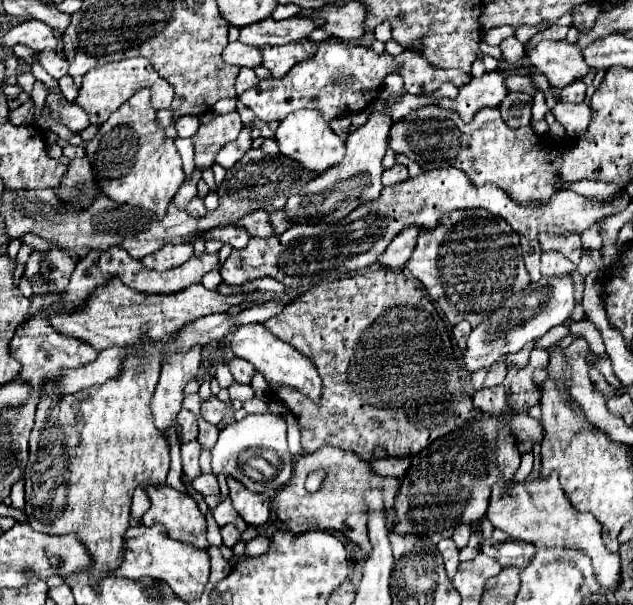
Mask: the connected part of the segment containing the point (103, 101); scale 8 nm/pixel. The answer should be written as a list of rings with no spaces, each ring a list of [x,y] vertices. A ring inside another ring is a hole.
[[[128,58],[128,60],[120,60],[120,62],[112,62],[112,64],[104,64],[104,66],[98,66],[94,70],[90,70],[86,76],[84,76],[84,82],[80,86],[80,92],[78,92],[78,98],[76,98],[76,104],[80,108],[84,108],[90,116],[90,124],[104,124],[108,120],[108,116],[118,110],[134,92],[138,92],[140,88],[150,88],[152,90],[152,106],[156,110],[162,110],[162,108],[170,108],[172,104],[172,98],[174,98],[174,92],[172,92],[172,86],[158,74],[154,72],[152,64],[144,58]]]

